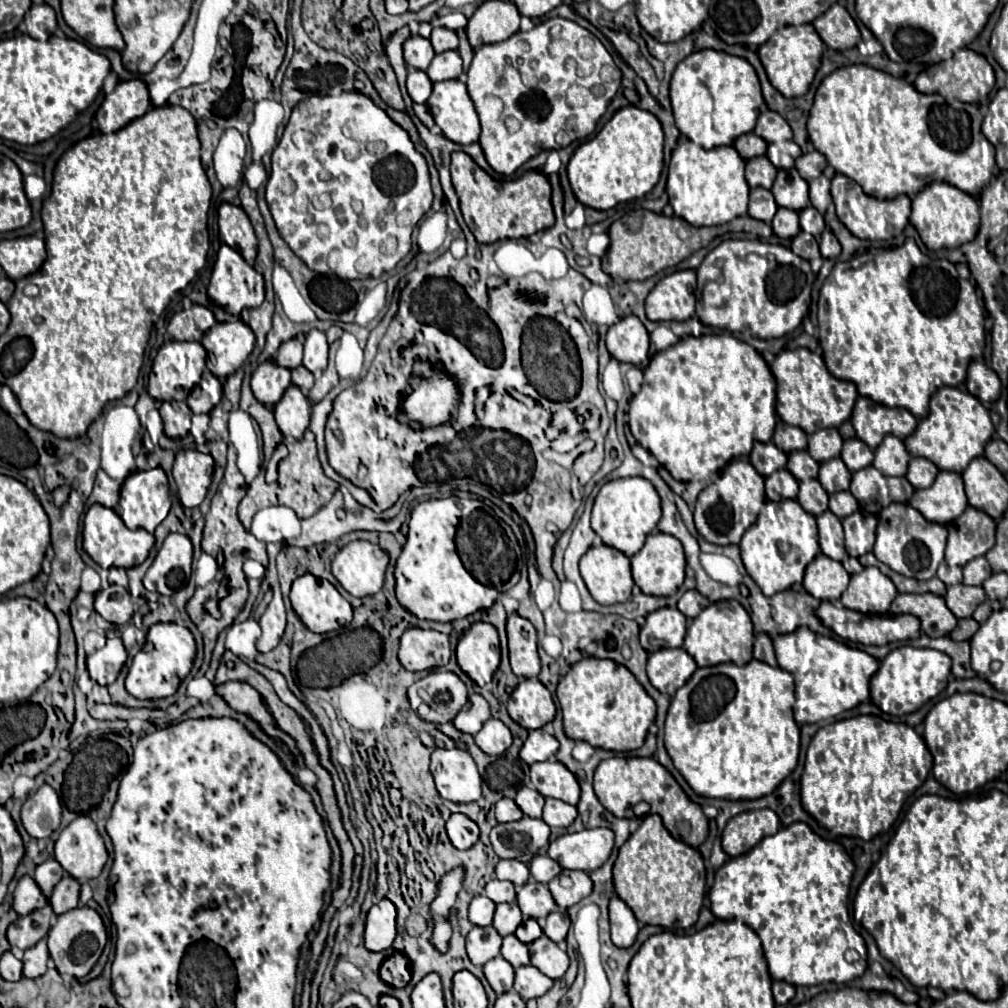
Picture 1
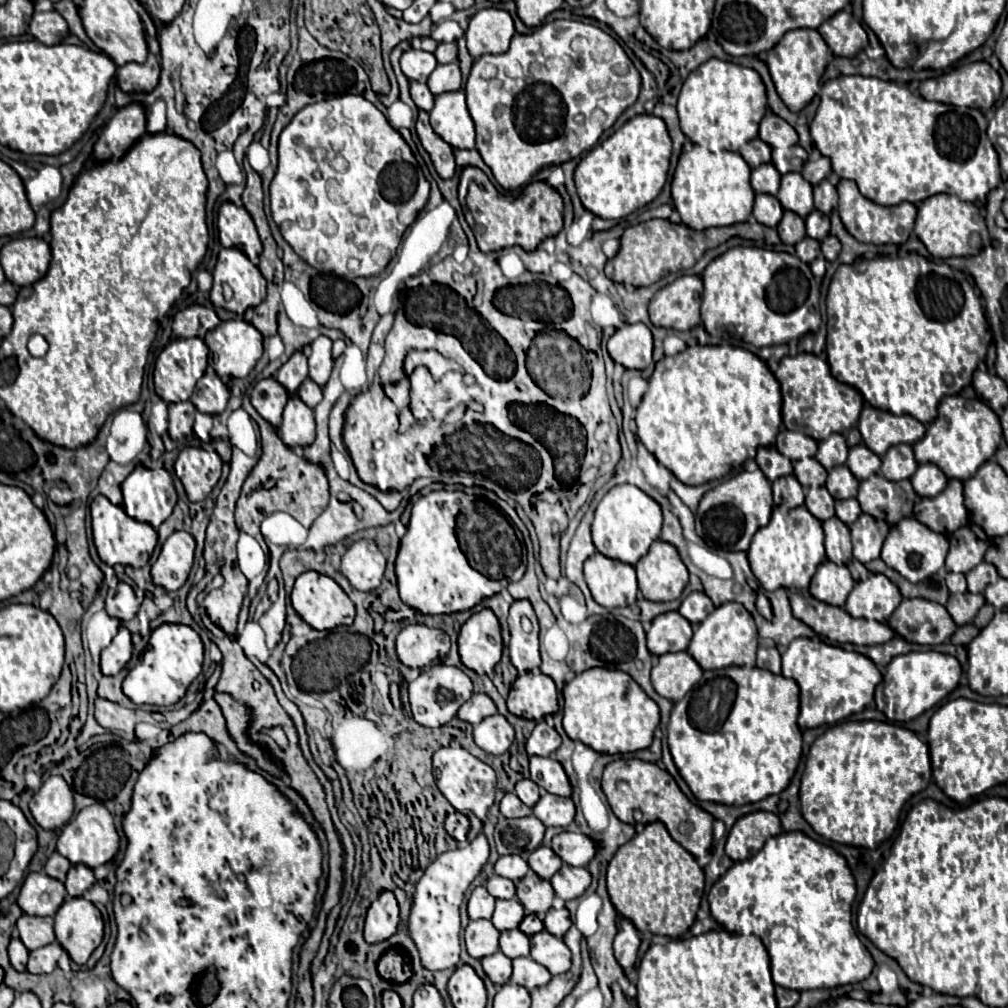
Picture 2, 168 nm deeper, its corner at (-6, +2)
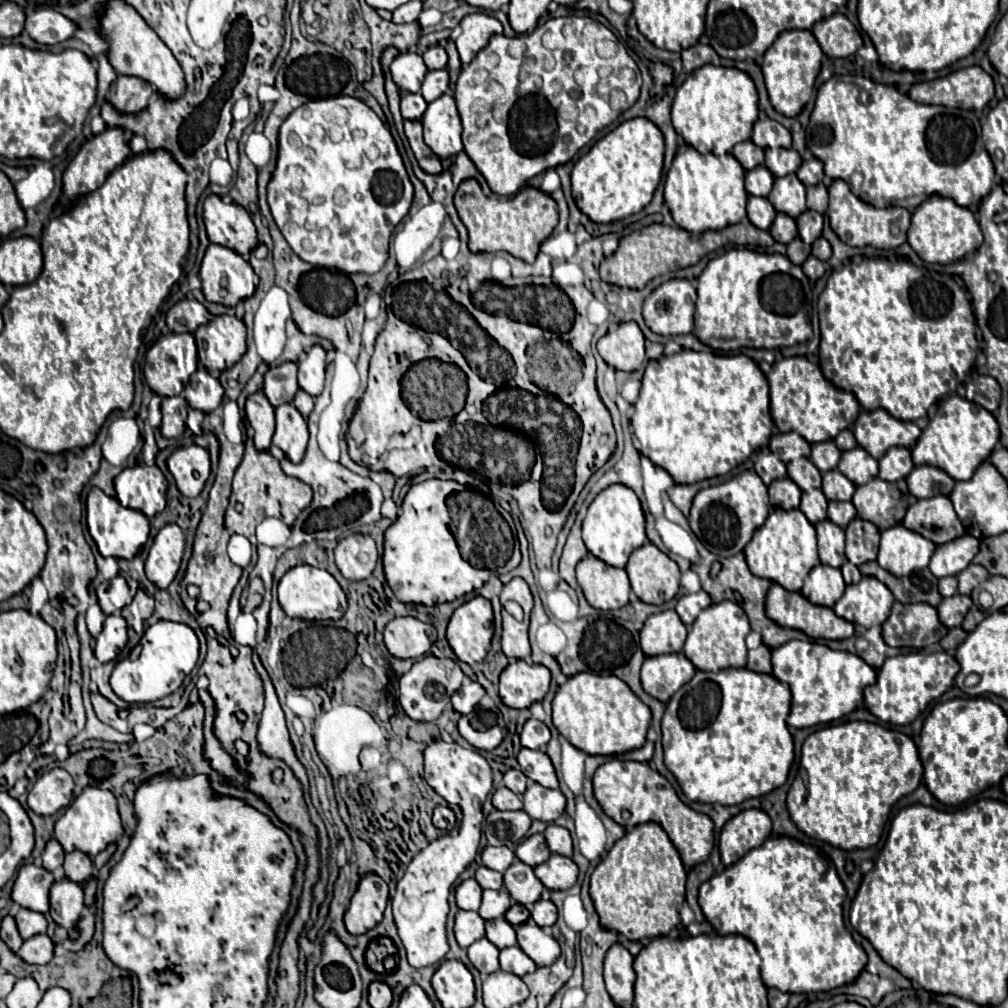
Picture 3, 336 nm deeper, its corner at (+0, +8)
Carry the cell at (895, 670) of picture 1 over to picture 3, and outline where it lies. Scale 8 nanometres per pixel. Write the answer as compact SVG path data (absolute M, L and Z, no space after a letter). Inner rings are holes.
M911 652L899 654L881 666L877 672L877 682L865 688L865 704L873 716L887 724L911 724L933 700L943 696L959 672L959 664L953 656L945 652L927 654L927 652Z

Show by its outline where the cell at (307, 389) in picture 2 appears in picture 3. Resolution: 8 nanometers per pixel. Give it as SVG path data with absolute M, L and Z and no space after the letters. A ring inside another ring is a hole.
M299 390L297 394L295 394L295 400L293 400L293 406L301 412L301 416L309 416L309 412L313 410L313 396L309 396L307 392L303 392L303 390Z

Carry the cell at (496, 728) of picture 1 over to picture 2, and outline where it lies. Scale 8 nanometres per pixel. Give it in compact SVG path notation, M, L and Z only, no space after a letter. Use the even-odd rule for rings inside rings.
M495 714L473 728L473 738L479 748L499 756L509 750L511 742L515 740L515 730L501 714Z

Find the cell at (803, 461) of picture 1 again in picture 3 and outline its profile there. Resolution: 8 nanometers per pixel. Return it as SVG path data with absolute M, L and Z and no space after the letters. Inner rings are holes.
M801 458L797 462L787 464L787 472L789 478L803 490L813 490L813 488L821 488L821 472L815 468L815 464L809 458Z

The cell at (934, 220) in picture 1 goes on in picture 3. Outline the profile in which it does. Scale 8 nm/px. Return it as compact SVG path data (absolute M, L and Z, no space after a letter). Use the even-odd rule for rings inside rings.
M933 196L931 200L927 200L919 208L915 208L915 212L911 216L911 228L909 228L907 242L921 260L951 264L951 262L963 260L967 254L975 252L983 242L983 234L981 234L977 220L973 218L973 214L967 208L957 206L949 198Z

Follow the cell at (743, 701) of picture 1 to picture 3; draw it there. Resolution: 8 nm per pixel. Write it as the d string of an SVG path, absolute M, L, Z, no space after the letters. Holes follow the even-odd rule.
M725 668L719 672L695 672L693 680L687 682L685 686L681 686L673 698L667 702L665 708L665 716L661 720L661 730L663 730L663 754L665 754L665 766L673 772L673 776L677 778L683 794L693 800L693 802L709 802L709 804L723 804L723 806L731 806L731 804L741 804L743 800L749 798L757 798L763 796L779 786L785 784L787 776L789 776L789 768L793 762L793 738L789 734L787 728L787 716L791 710L791 692L787 684L781 684L775 676L769 674L757 674L751 672L747 668Z

